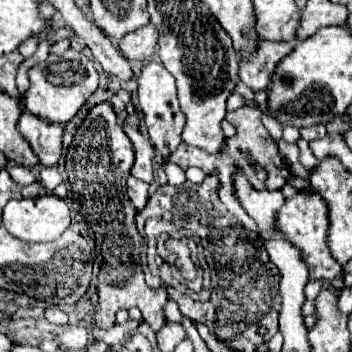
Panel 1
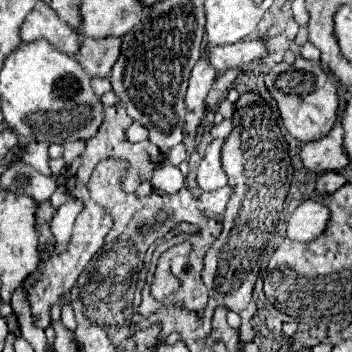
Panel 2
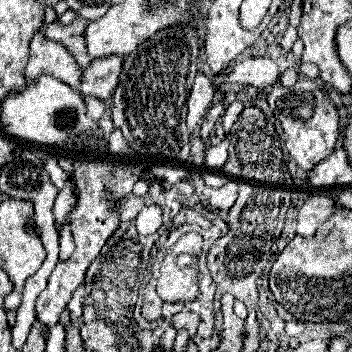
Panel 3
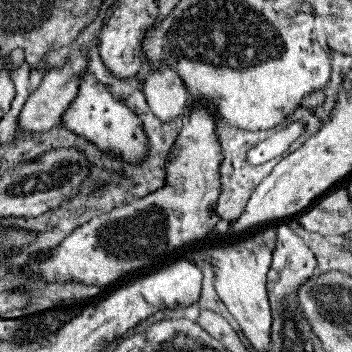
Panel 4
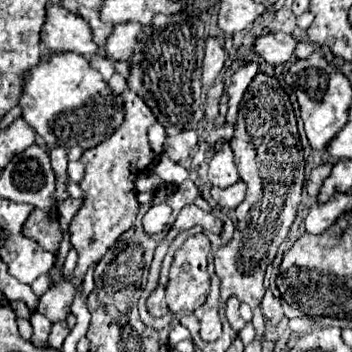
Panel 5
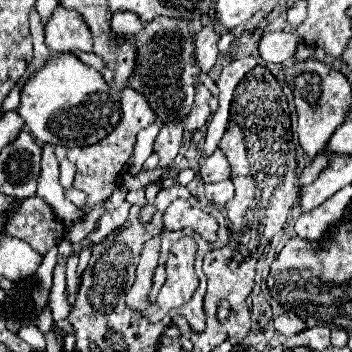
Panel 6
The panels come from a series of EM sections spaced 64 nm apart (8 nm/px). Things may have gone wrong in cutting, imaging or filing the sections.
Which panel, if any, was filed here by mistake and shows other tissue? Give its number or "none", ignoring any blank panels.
4

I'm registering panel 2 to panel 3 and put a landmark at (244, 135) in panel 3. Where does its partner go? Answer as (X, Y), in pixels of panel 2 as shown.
(246, 113)

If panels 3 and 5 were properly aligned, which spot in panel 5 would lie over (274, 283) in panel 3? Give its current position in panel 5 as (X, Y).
(280, 280)

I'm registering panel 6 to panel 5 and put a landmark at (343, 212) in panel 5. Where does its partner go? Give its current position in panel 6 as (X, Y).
(332, 212)

